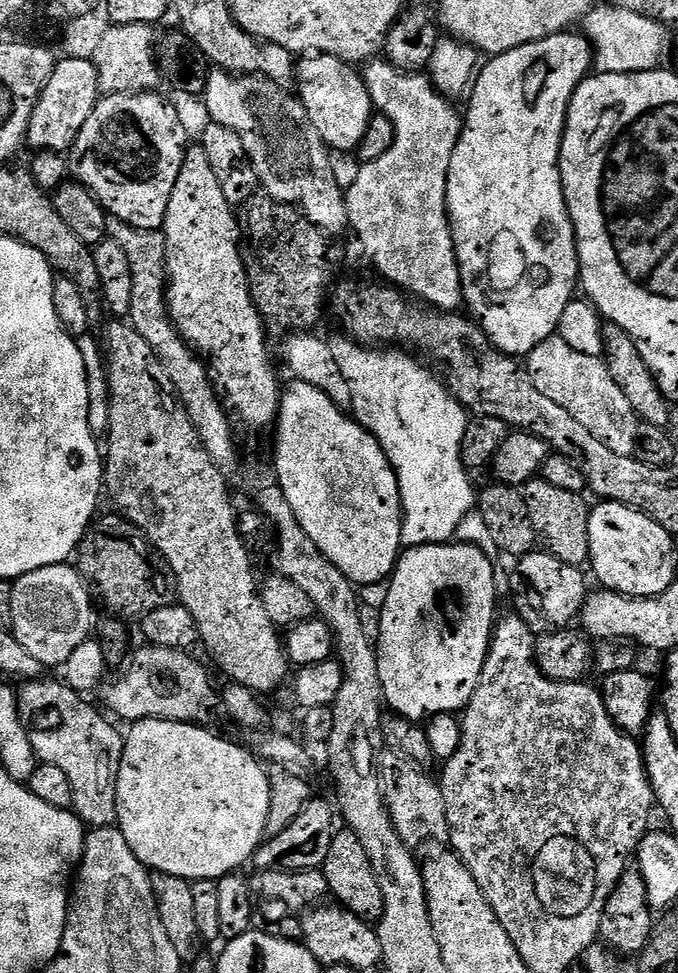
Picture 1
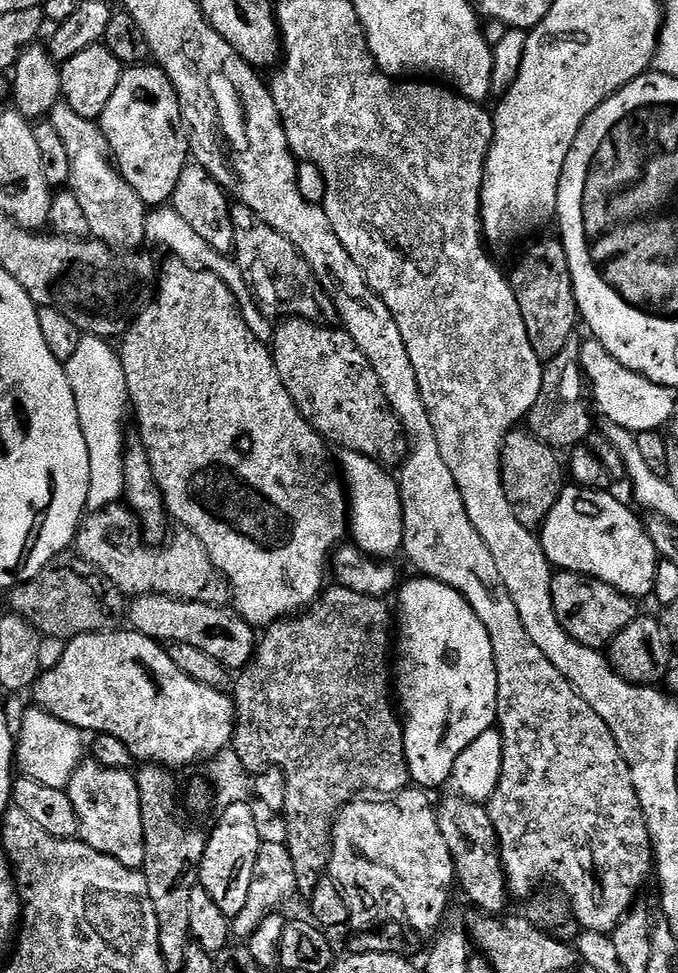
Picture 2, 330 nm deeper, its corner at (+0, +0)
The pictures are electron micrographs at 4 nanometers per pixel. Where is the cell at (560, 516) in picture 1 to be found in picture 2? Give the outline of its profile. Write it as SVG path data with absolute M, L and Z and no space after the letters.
M513 430L504 439L504 447L500 449L504 493L510 510L514 510L514 518L518 518L522 526L539 529L566 487L566 472L561 457L559 460L556 456L559 456L557 449L546 446L546 442L534 438L527 430Z

